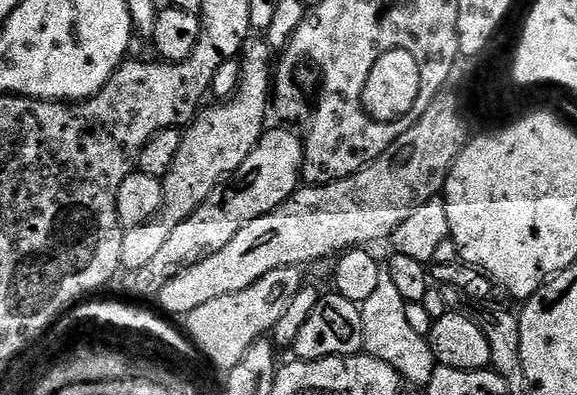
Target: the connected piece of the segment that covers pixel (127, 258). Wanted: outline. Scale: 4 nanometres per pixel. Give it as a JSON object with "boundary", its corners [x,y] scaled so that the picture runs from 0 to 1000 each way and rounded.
{"boundary":[[[432,91],[430,106],[416,127],[414,165],[416,218],[409,238],[383,266],[362,263],[348,273],[317,329],[315,372],[308,372],[302,423],[295,423],[281,453],[284,516],[276,542],[251,570],[217,580],[208,658],[215,681],[237,684],[262,666],[276,630],[288,618],[288,605],[295,605],[295,585],[321,559],[354,511],[357,494],[371,484],[374,468],[395,451],[407,428],[419,423],[419,413],[426,413],[426,392],[440,382],[447,352],[458,339],[458,304],[464,286],[468,296],[468,248],[475,223],[475,127],[449,91]]]}

